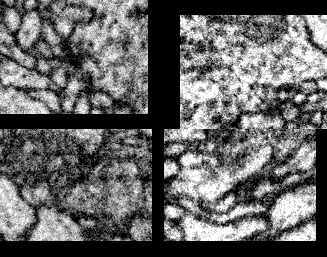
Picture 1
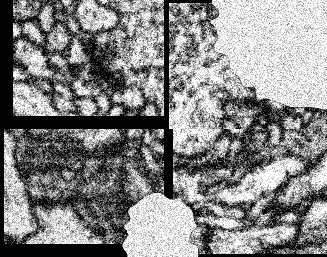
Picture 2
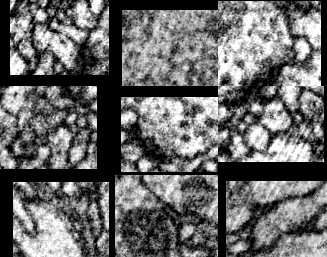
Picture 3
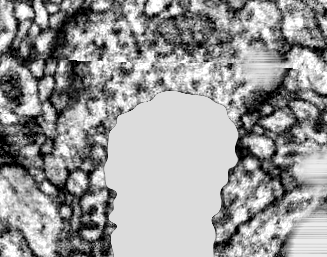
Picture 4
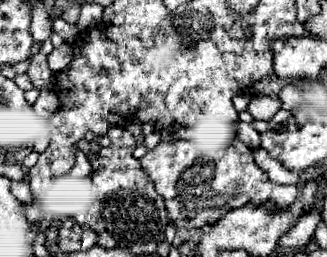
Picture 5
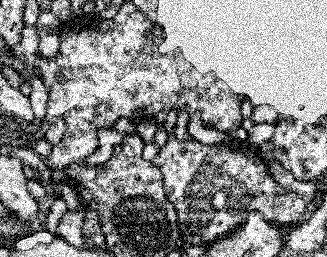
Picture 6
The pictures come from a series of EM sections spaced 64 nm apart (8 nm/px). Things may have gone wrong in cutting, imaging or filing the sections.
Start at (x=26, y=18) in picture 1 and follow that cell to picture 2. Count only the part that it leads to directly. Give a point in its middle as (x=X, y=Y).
(x=59, y=38)

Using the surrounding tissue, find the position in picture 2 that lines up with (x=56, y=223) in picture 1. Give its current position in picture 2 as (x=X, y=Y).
(x=66, y=232)

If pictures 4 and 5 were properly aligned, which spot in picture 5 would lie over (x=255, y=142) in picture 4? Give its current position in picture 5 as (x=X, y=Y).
(x=245, y=130)

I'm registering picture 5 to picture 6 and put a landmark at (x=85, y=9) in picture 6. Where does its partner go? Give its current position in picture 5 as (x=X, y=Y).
(x=98, y=16)

